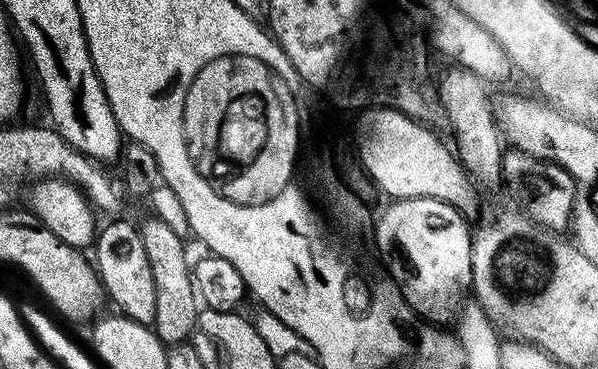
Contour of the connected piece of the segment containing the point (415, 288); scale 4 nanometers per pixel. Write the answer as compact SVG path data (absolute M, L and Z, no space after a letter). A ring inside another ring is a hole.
M413 198L413 199L398 199L388 202L389 204L380 215L375 225L375 245L379 251L379 255L390 275L393 279L398 291L401 293L404 301L419 315L427 319L428 324L437 327L450 326L449 323L456 317L461 309L463 297L473 284L473 268L475 266L475 258L473 259L473 241L471 239L471 231L469 229L470 222L468 218L460 213L456 208L443 202L443 200L435 198Z

